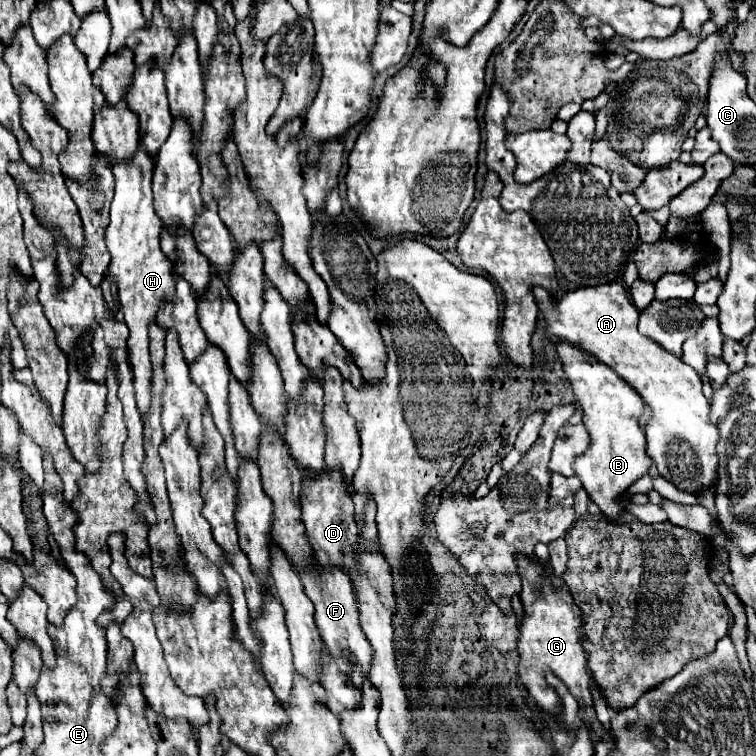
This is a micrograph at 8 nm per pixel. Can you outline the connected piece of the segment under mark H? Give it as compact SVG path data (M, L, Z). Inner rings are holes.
M139 147L135 157L131 159L131 163L115 163L113 165L113 175L115 175L115 195L111 201L111 223L105 229L105 243L107 243L107 251L111 255L111 263L107 267L105 279L101 283L101 291L103 291L103 299L107 303L107 309L117 309L119 313L123 313L125 325L129 327L129 337L127 337L127 355L129 355L129 363L133 369L133 377L135 377L135 393L137 393L137 407L143 415L143 419L147 417L147 411L151 409L151 363L149 363L149 327L157 315L157 311L161 309L161 303L165 303L167 299L171 299L171 295L175 293L175 277L173 277L173 267L167 261L167 257L163 255L161 247L159 247L159 233L163 223L159 221L155 209L153 209L153 193L151 193L151 177L153 177L153 161L151 157ZM111 287L117 289L117 307L113 301L113 291Z

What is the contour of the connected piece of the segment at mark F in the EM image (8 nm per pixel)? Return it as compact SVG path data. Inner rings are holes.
M313 567L311 571L305 571L301 575L301 581L305 585L305 593L315 605L315 623L319 627L321 639L327 647L327 651L333 657L345 657L349 659L353 671L351 671L351 683L361 685L361 681L367 681L371 663L373 663L373 647L369 639L365 637L363 629L359 627L359 611L357 611L357 601L353 595L353 585L349 577L339 571L339 569L323 569L323 567Z

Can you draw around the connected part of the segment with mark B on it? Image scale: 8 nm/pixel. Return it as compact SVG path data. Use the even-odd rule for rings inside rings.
M567 341L559 343L557 351L565 375L571 381L575 397L583 409L583 425L591 435L589 451L577 457L573 465L575 475L583 483L589 499L597 503L603 515L615 523L615 519L619 519L619 515L625 511L629 487L647 475L651 467L651 461L645 455L645 431L639 427L639 417L643 415L645 403L625 379L621 379L611 367L593 355Z

